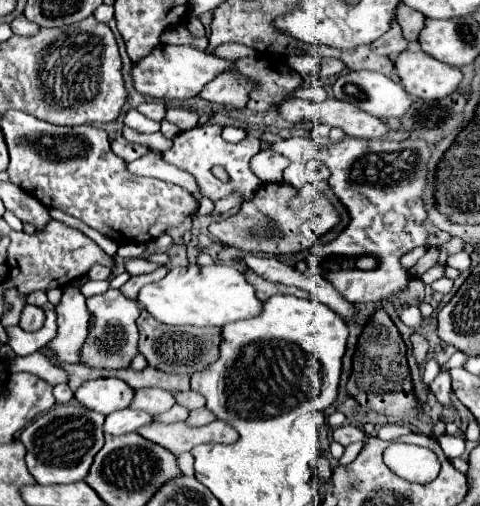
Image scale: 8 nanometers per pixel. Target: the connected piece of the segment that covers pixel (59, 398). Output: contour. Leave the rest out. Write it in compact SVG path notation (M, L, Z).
M56 384L54 386L54 396L56 396L56 402L58 404L66 404L66 402L70 402L74 398L72 390L66 384Z

